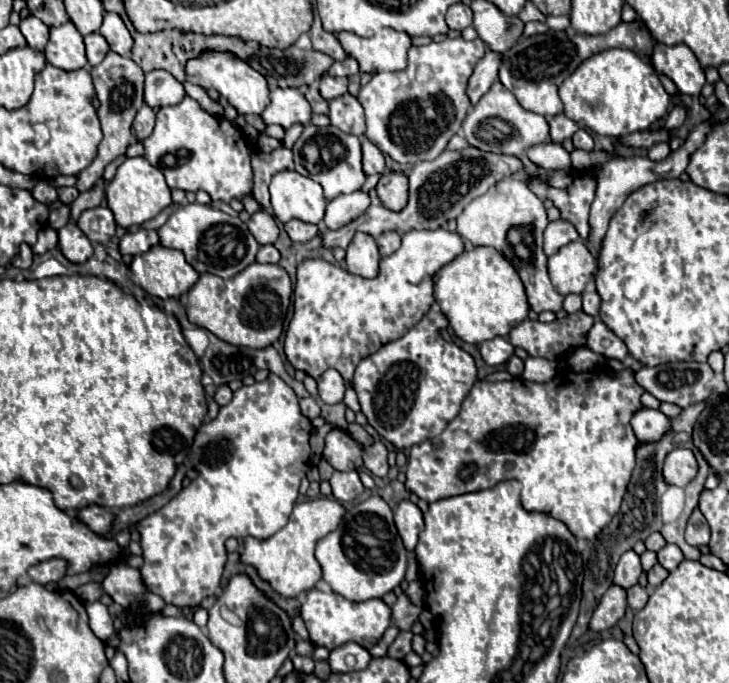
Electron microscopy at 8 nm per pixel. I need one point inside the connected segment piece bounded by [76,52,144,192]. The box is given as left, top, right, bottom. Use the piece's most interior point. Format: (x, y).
(119, 82)

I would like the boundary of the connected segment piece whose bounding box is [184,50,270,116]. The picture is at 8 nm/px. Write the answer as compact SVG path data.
M202 50L202 54L198 58L192 58L190 62L186 62L184 68L186 68L186 78L190 82L202 86L204 90L210 90L210 88L216 90L242 116L248 116L248 114L260 116L262 110L270 104L266 78L262 78L260 72L256 72L248 62L238 58L234 52L228 52L228 50Z

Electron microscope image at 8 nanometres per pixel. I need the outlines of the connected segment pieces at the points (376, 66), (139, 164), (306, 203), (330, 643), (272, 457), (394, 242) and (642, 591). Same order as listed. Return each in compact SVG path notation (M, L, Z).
M392 28L380 30L372 38L362 38L356 34L336 34L348 56L356 58L362 72L396 72L406 68L406 52L412 46L406 32Z
M138 156L138 158L126 158L118 166L118 172L106 190L106 200L110 210L114 212L118 226L134 228L144 224L146 220L156 218L164 208L168 208L172 204L172 194L162 172L154 168L150 162L146 162L146 158Z
M282 170L274 174L270 182L270 198L274 218L280 222L298 218L310 224L318 224L326 212L322 186L294 170Z
M312 588L302 604L302 620L310 632L310 640L314 646L326 646L328 650L344 644L358 642L364 648L372 648L390 626L390 606L386 606L380 598L366 602L350 602L336 592L322 592Z
M270 374L264 382L256 382L252 386L242 386L240 390L234 392L234 398L230 404L222 406L220 412L218 412L218 418L208 422L208 424L202 424L198 428L198 434L194 438L194 446L192 446L192 454L188 458L188 464L192 468L198 470L198 476L192 480L190 486L186 486L176 498L172 498L162 510L146 516L144 520L140 520L136 524L136 530L140 534L140 546L142 546L142 558L144 558L144 564L140 568L140 574L142 574L142 582L144 586L162 596L164 602L170 602L178 608L182 606L196 606L200 604L204 598L208 596L214 596L216 590L220 588L220 578L222 578L222 572L224 572L224 566L226 566L226 540L228 538L248 538L248 536L254 536L254 538L270 538L274 532L278 532L282 526L286 526L290 514L292 514L292 508L296 504L296 498L298 498L298 486L300 486L300 480L306 476L306 470L308 470L308 458L310 458L310 444L308 444L308 438L310 438L310 432L312 432L312 424L308 418L304 418L300 414L300 408L298 408L298 398L294 394L294 390L282 380L278 378L276 374Z
M386 232L386 234L378 236L376 242L378 242L378 248L380 248L380 254L390 256L392 252L396 252L400 248L400 234L398 232Z
M632 586L628 592L628 606L632 608L632 610L642 610L644 606L646 606L646 602L648 602L648 590L646 588L642 588L642 586Z

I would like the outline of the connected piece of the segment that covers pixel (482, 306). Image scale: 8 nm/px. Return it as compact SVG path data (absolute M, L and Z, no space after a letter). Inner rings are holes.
M490 246L464 250L448 262L434 276L434 296L454 332L470 344L482 344L494 336L508 336L508 332L526 320L530 312L522 280L514 266Z

